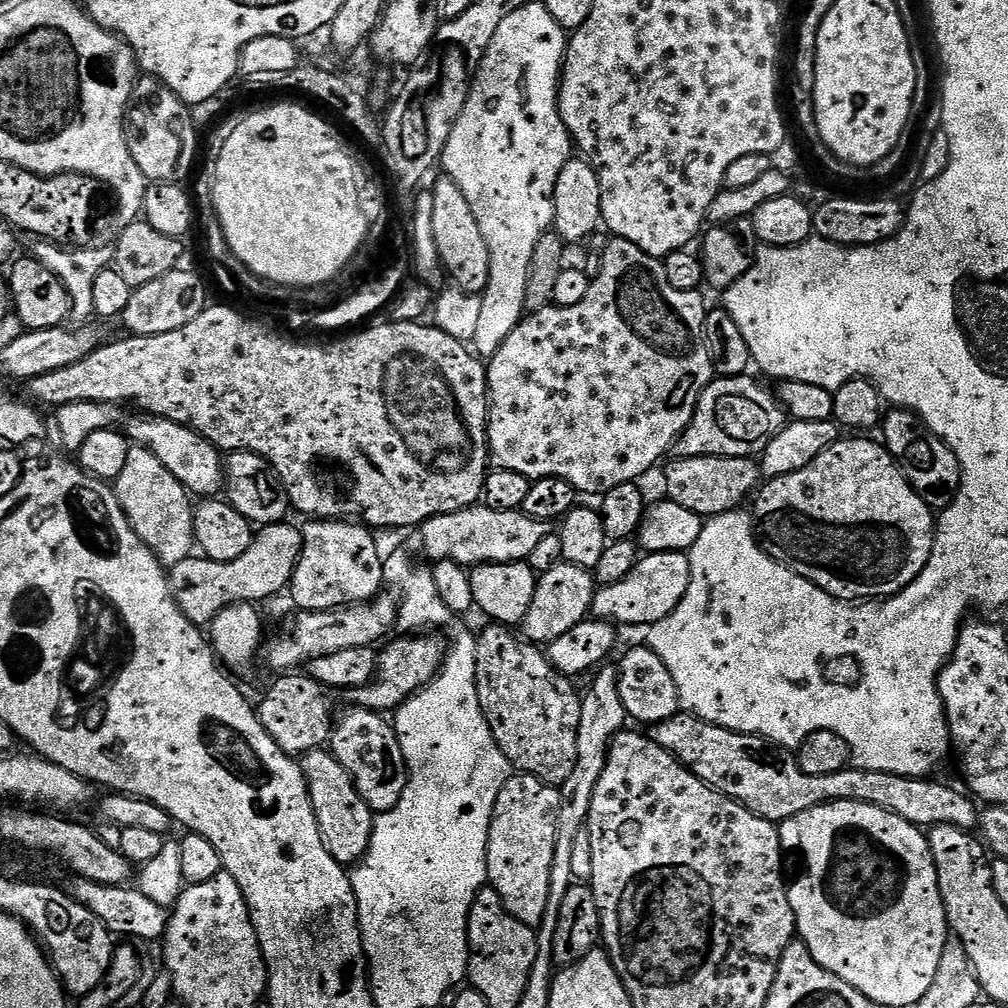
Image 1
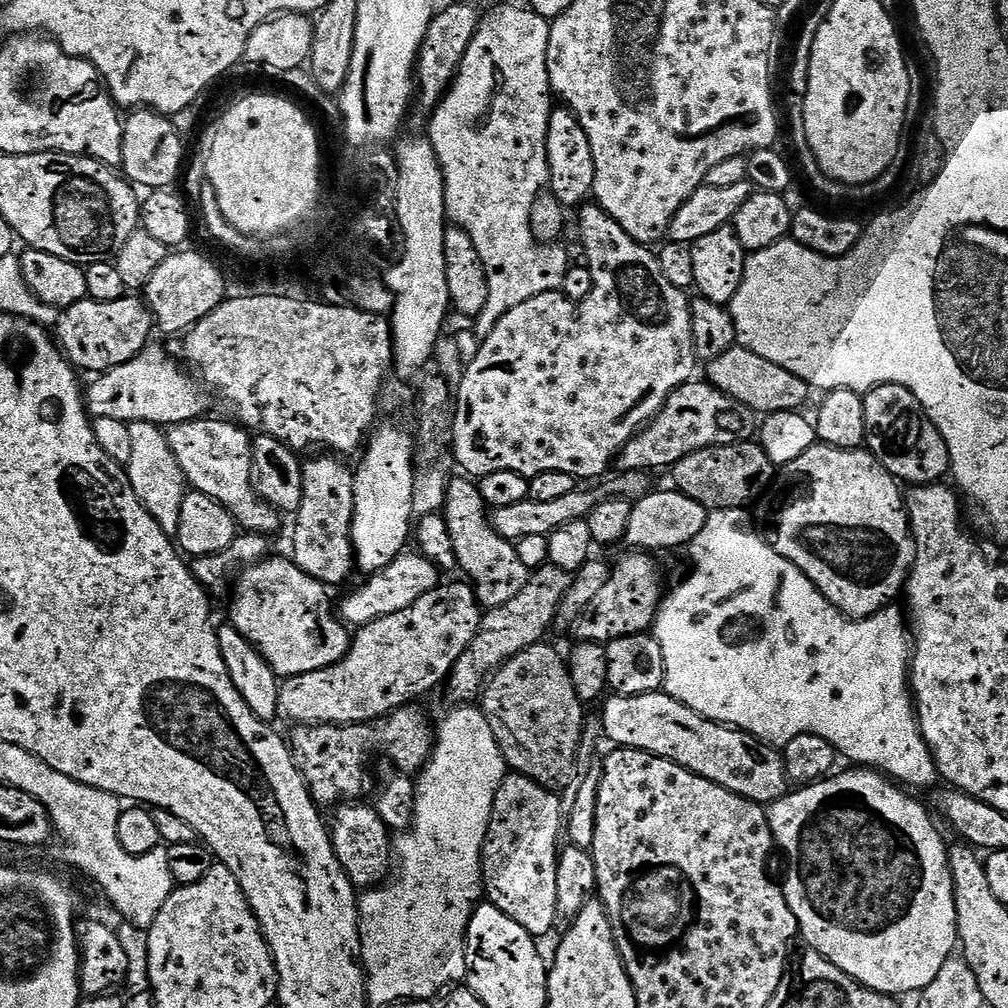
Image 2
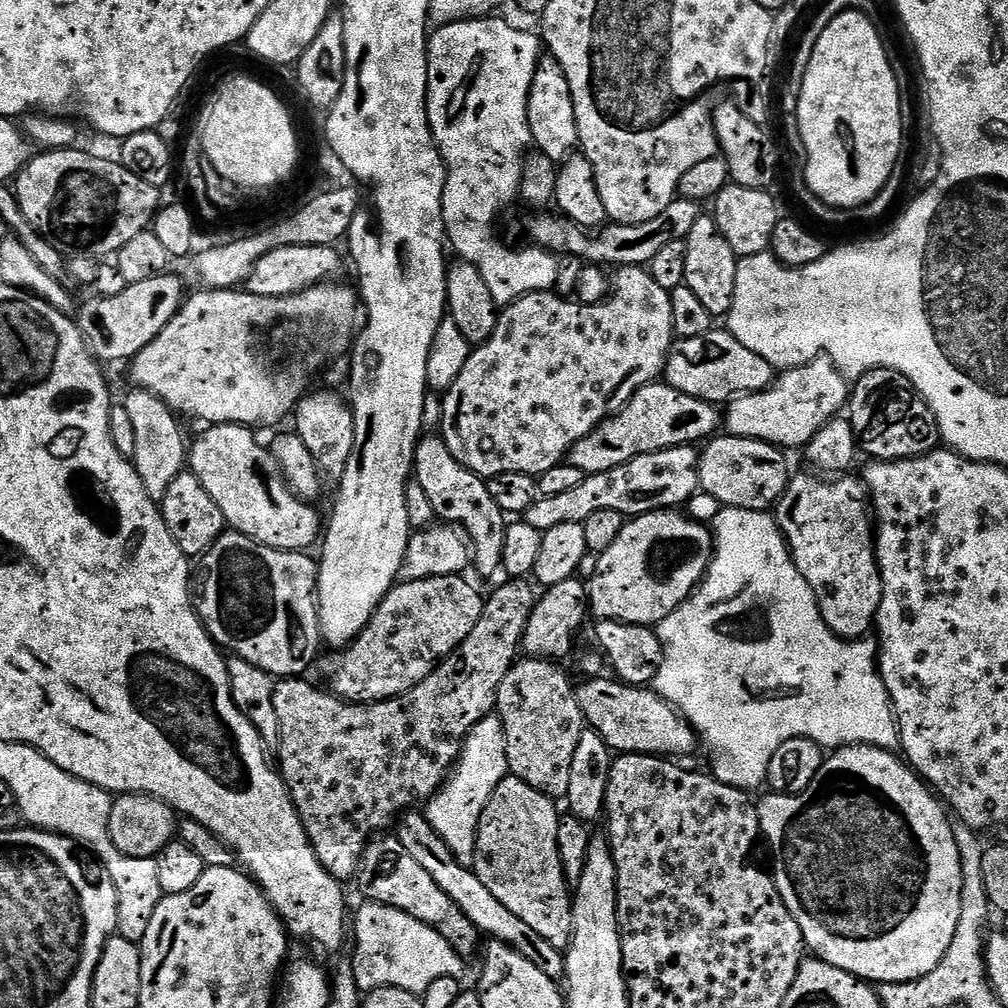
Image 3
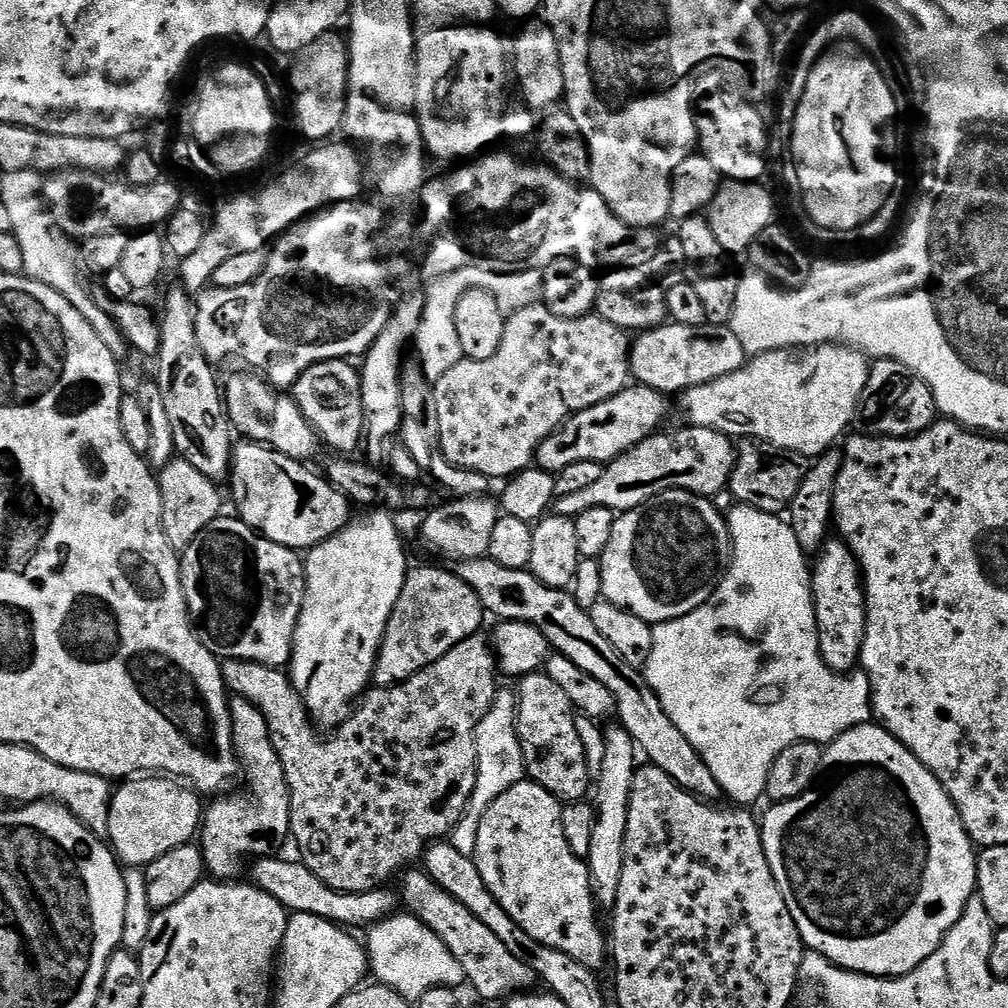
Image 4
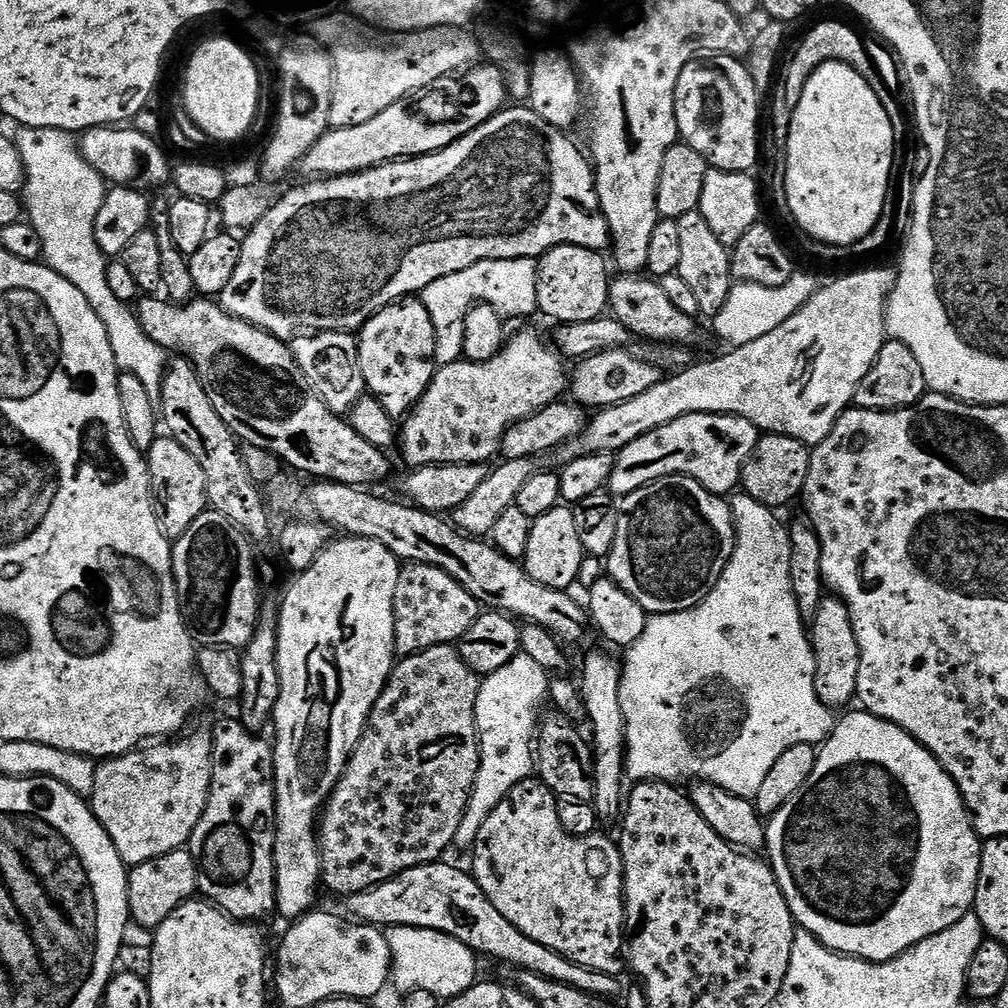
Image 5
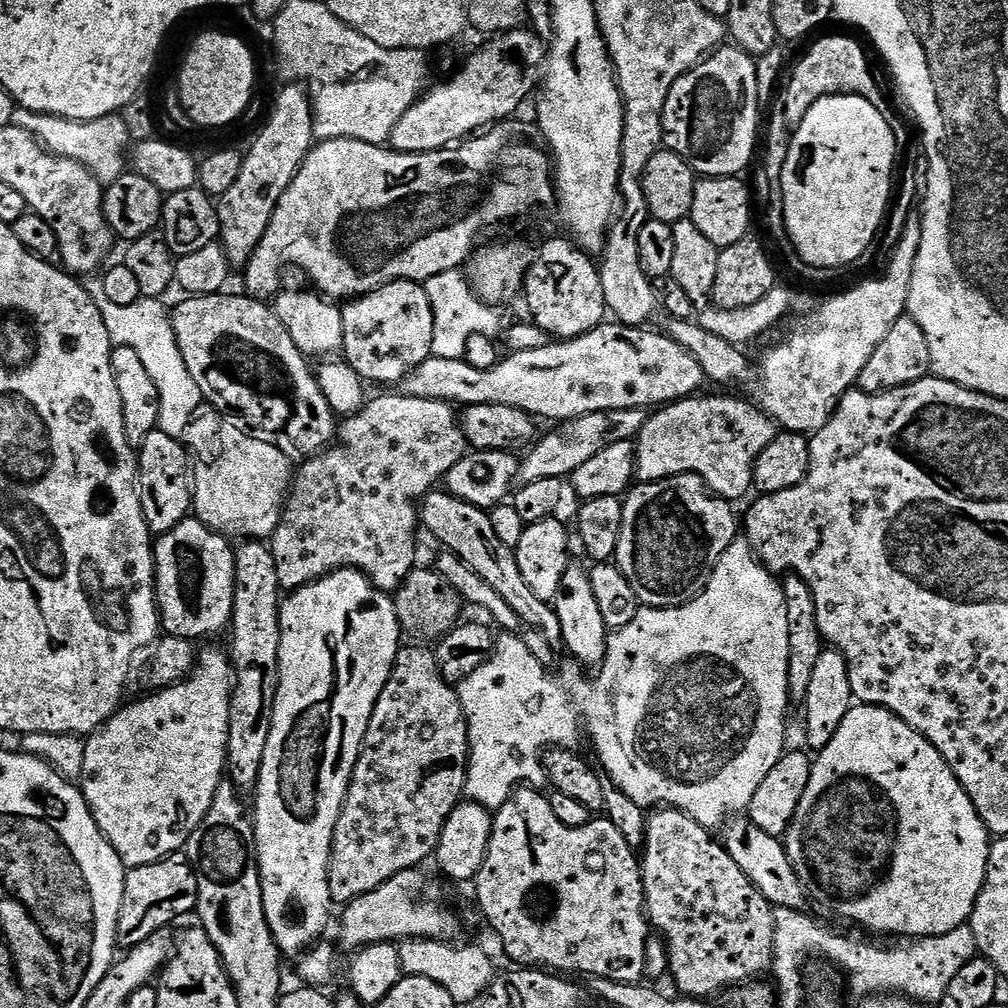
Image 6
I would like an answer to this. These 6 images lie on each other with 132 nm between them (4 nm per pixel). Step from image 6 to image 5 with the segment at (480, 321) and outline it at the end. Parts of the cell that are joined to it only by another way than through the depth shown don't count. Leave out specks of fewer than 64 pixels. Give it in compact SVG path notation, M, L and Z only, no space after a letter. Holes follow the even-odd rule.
M487 260L486 262L478 262L474 266L470 266L466 270L458 270L458 274L446 274L446 278L438 278L438 282L430 282L430 286L426 286L424 291L419 293L418 299L422 301L426 310L430 314L430 322L434 326L434 334L436 335L436 362L437 365L443 366L446 364L453 364L454 361L461 359L464 354L464 323L468 317L468 312L480 304L488 304L495 312L500 313L501 317L509 318L513 316L514 319L520 320L523 316L537 315L538 312L538 274L536 269L538 267L536 260Z

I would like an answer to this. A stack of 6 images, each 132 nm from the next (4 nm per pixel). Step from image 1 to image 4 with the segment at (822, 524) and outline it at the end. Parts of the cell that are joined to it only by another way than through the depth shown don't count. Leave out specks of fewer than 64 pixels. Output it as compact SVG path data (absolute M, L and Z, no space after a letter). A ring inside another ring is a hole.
M839 538L825 540L815 553L812 573L812 611L816 614L816 633L820 653L832 672L845 674L860 663L860 651L864 645L866 606L864 605L864 582L860 563L847 544Z

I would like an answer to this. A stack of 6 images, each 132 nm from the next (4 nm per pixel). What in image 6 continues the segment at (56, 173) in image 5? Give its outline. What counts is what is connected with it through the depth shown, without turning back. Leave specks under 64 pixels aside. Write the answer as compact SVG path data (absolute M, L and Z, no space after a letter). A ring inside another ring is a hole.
M17 107L12 122L32 132L41 144L55 156L69 156L85 168L91 168L101 184L113 184L126 171L126 161L130 156L130 141L123 115L103 116L97 120L64 120L60 116L47 116L41 112L31 112ZM89 279L86 287L106 322L106 330L113 345L117 348L130 346L130 350L137 352L138 358L142 358L146 370L154 378L154 386L158 386L160 399L159 431L177 438L183 437L188 431L189 424L201 411L202 397L198 390L198 382L194 382L194 378L190 376L182 350L178 348L172 317L169 309L167 307L164 309L165 301L160 298L141 298L133 305L118 306L106 298L102 279Z

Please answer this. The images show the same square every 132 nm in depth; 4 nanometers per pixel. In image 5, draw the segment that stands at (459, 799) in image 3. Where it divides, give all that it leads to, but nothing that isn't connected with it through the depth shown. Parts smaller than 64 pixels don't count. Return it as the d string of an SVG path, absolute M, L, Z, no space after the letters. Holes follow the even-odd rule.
M518 655L502 670L494 670L494 674L483 677L478 690L476 703L476 734L480 742L480 769L472 787L472 797L468 800L468 809L462 818L462 826L458 826L455 847L471 849L476 843L478 830L482 830L482 822L490 818L490 814L518 786L523 780L529 779L534 772L534 737L542 719L540 707L549 699L549 677L545 674L538 662L533 662L526 655Z

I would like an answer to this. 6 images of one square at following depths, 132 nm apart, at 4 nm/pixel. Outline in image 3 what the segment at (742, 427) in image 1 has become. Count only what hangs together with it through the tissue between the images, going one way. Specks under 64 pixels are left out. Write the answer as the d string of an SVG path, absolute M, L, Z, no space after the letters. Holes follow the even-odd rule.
M666 382L647 384L638 390L638 394L617 416L604 420L582 442L573 446L568 451L566 462L590 476L602 474L642 454L654 454L667 448L703 445L717 435L721 424L722 416L717 405L702 398L690 398L690 394L682 394Z

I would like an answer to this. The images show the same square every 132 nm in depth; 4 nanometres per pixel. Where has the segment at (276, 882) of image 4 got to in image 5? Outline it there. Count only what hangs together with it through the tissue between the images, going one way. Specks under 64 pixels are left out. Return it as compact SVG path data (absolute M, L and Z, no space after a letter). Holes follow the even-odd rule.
M444 863L414 866L378 886L343 897L342 904L349 912L345 913L361 924L374 924L381 930L402 926L438 930L450 938L458 938L458 942L481 957L489 956L492 960L509 964L512 970L542 974L542 978L574 986L591 996L613 998L619 994L621 981L617 977L578 966L562 954L550 950L550 946L534 942L534 938L522 934L518 926L506 922L506 918L498 914L498 909L492 905L490 898L486 898L471 871L464 869L463 872L452 864Z

